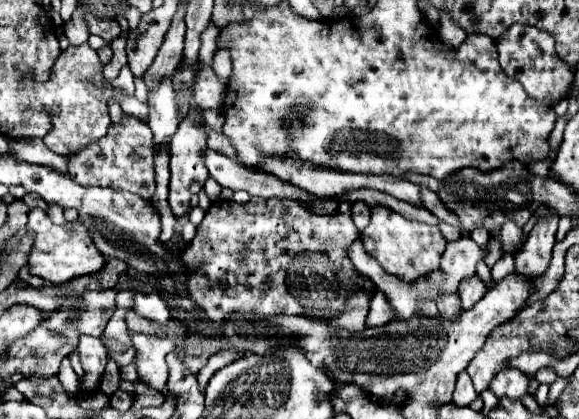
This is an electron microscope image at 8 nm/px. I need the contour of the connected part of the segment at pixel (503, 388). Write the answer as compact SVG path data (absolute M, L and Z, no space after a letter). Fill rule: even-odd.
M502 369L490 383L490 389L496 397L510 397L510 399L522 399L528 395L528 377L520 373L518 369Z

